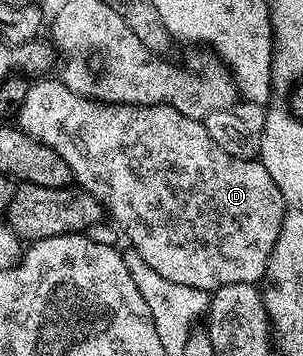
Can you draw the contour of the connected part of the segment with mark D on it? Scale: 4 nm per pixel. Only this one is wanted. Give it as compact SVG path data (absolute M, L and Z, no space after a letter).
M47 79L36 80L39 81L36 85L35 82L28 84L25 99L20 103L17 110L18 128L33 139L45 143L45 147L57 151L57 155L61 155L61 159L65 159L74 184L78 188L84 189L89 195L93 195L93 199L97 199L103 204L106 216L114 222L118 232L124 238L127 236L127 241L131 244L128 246L134 253L141 255L141 259L145 259L145 263L149 263L149 267L153 267L153 271L157 271L157 275L161 275L161 279L169 279L169 283L185 283L185 287L197 287L204 291L214 291L233 283L255 285L264 280L267 260L273 251L273 243L277 243L277 235L281 233L284 203L281 191L277 191L277 183L273 183L269 171L265 171L265 167L258 159L234 157L221 151L221 147L217 147L217 143L213 143L213 139L209 139L209 131L205 131L202 120L181 115L171 106L107 104L75 94L59 79L54 79L54 81L43 80Z

